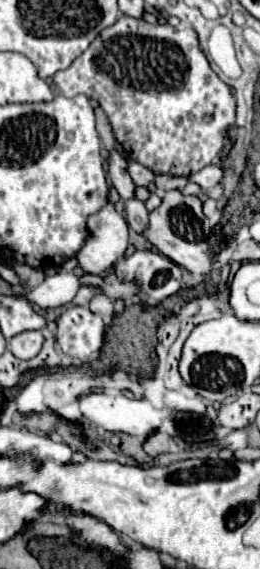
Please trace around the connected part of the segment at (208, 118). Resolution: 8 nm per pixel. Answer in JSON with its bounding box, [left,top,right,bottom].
[54,16,236,176]

